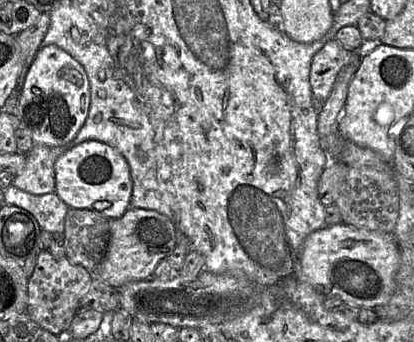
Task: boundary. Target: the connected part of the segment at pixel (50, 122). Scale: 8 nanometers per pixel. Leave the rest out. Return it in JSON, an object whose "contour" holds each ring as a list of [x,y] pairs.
{"contour":[[[42,46],[27,73],[16,107],[19,127],[29,131],[35,145],[67,145],[85,123],[90,100],[90,81],[83,65],[59,46]]]}

